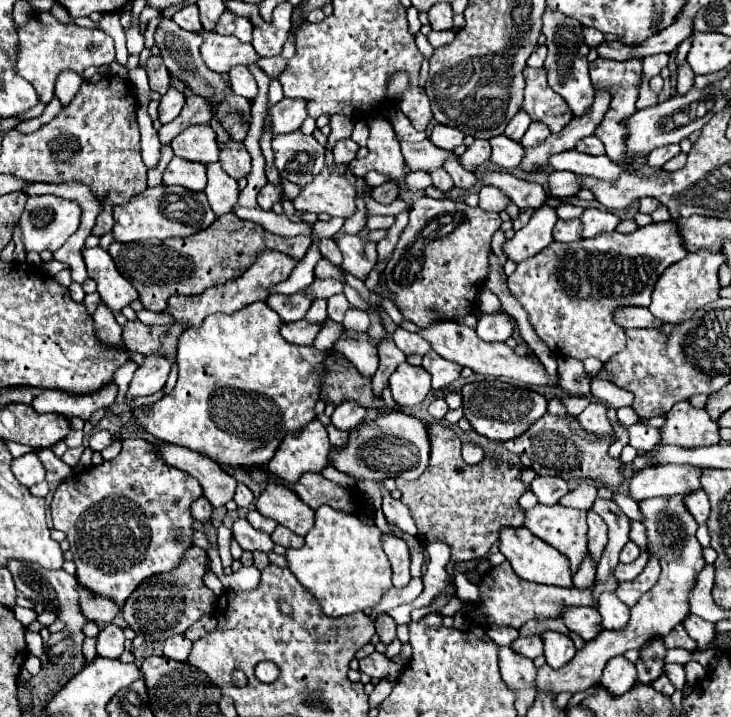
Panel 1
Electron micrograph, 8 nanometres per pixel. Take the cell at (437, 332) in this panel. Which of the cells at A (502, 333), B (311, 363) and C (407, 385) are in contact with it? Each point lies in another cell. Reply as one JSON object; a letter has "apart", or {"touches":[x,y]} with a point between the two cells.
{"A":{"touches":[485,340]},"B":"apart","C":"apart"}

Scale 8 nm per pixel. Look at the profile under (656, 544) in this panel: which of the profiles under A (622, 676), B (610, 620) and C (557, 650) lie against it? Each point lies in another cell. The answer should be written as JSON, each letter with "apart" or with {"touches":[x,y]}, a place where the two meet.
{"A":{"touches":[606,663]},"B":{"touches":[620,629]},"C":{"touches":[564,665]}}

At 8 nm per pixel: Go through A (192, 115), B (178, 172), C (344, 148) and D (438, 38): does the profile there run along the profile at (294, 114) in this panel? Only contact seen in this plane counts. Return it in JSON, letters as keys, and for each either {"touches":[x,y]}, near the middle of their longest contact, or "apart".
{"A":"apart","B":"apart","C":"apart","D":"apart"}

